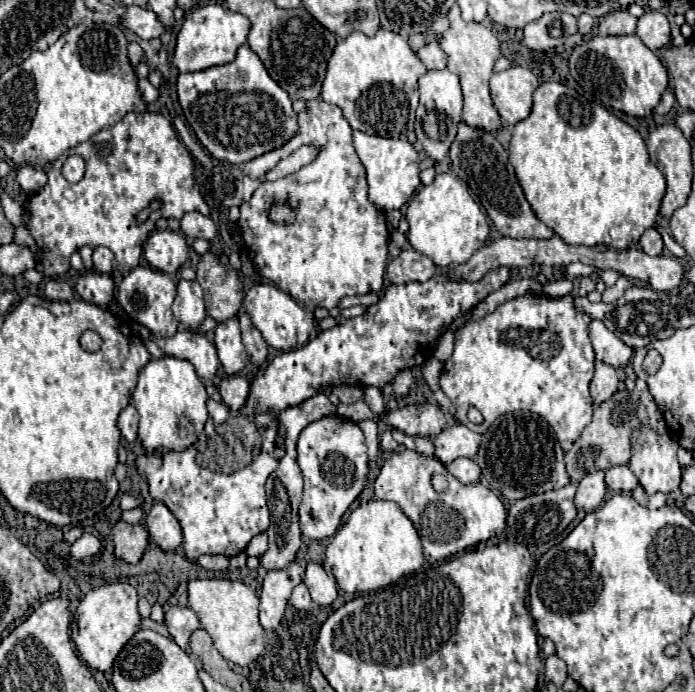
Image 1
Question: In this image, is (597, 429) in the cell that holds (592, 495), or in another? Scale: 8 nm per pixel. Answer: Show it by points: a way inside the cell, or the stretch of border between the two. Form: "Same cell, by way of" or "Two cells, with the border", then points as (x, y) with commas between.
Two cells, with the border (577, 483), (579, 483), (579, 481), (582, 480), (582, 478), (586, 476), (586, 474), (589, 474), (590, 472), (597, 472), (598, 470), (605, 471)

